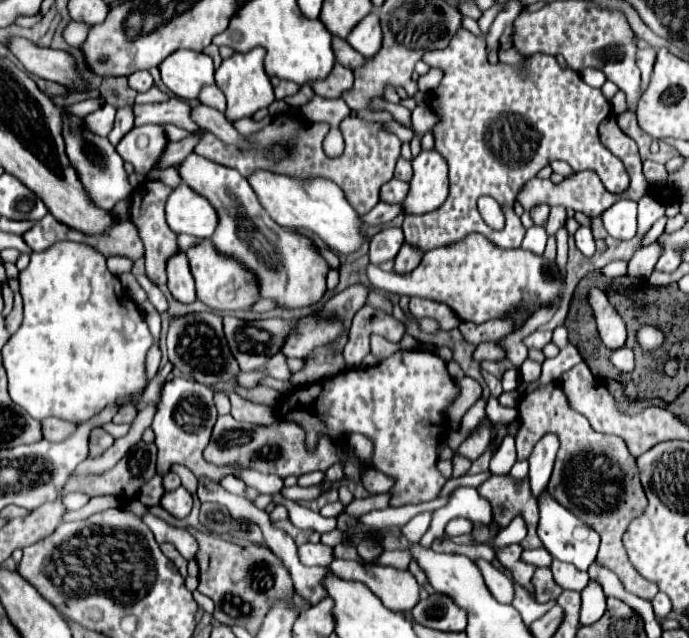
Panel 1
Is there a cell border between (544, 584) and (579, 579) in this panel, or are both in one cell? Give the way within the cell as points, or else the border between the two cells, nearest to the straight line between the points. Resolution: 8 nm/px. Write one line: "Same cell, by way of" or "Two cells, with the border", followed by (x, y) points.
Two cells, with the border (550, 568), (552, 570), (552, 575), (554, 576), (555, 582), (559, 586), (561, 586), (561, 588), (564, 589)

